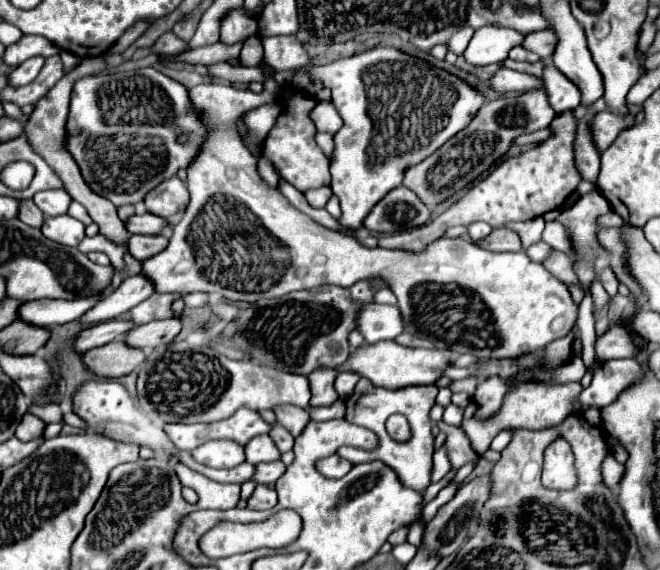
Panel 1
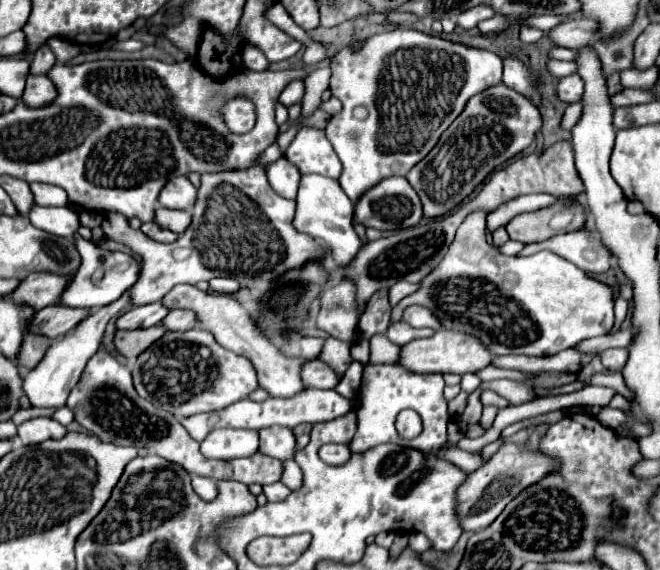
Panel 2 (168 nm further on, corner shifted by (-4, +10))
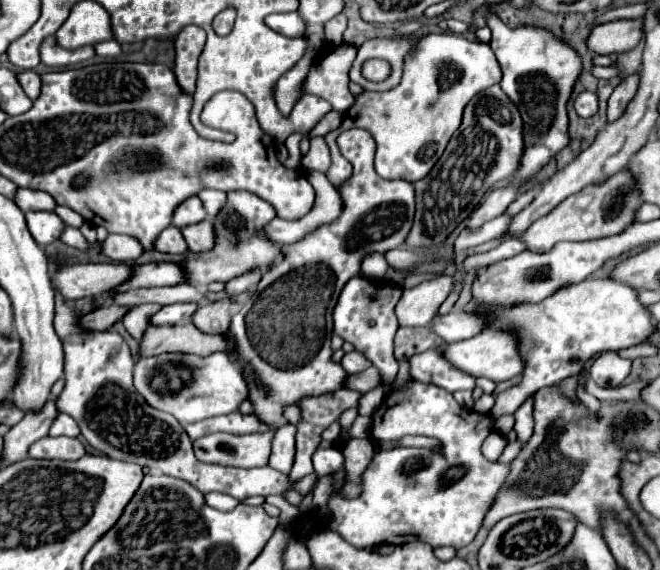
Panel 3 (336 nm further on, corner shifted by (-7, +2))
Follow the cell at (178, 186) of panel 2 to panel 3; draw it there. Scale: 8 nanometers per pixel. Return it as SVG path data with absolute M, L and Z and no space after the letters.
M189 197L187 201L183 201L175 213L173 213L173 225L183 229L187 225L193 225L193 223L199 223L207 217L205 209L203 209L203 203L199 201L199 197Z

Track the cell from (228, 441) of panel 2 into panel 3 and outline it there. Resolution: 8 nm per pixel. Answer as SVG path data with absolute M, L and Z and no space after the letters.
M211 433L193 441L195 457L203 463L231 465L231 467L259 467L267 465L271 453L273 433Z

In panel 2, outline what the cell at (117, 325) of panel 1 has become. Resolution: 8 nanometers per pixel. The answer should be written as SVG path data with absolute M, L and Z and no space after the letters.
M150 303L150 305L140 305L132 307L124 315L118 317L116 329L144 329L158 325L166 317L168 309L162 303Z

